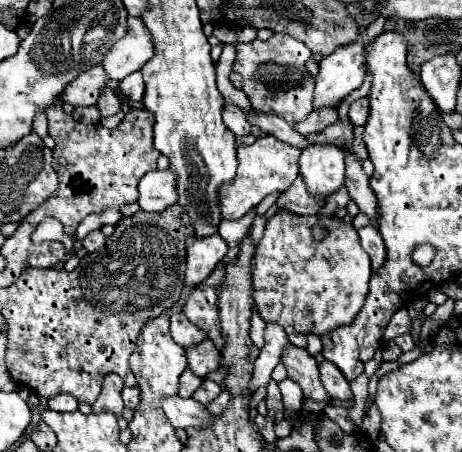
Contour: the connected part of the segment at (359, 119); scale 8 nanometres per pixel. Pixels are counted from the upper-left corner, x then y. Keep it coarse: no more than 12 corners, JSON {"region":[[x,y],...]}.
{"region":[[368,98],[350,106],[350,122],[364,126],[368,118]]}

